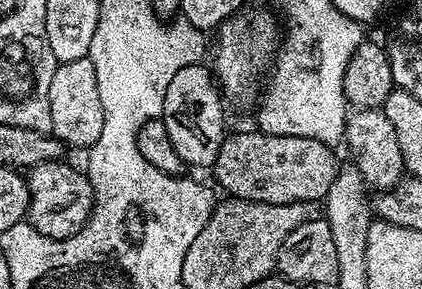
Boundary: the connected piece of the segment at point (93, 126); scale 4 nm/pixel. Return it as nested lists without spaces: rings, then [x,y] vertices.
[[[90,57],[71,60],[68,63],[59,62],[52,75],[52,84],[48,87],[48,104],[52,112],[52,133],[55,138],[59,138],[63,147],[89,148],[96,144],[96,140],[100,140],[100,132],[104,128],[104,104],[100,100],[100,88],[96,88],[96,68],[92,68]]]

